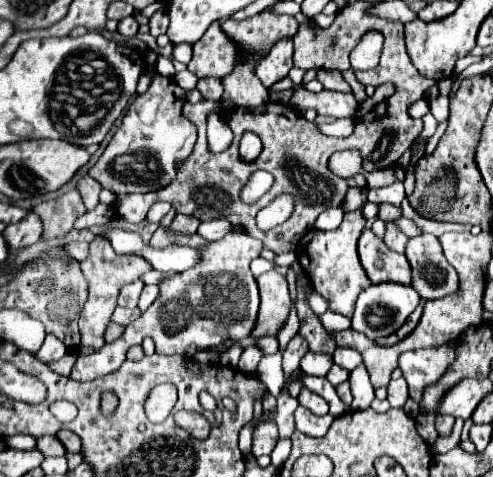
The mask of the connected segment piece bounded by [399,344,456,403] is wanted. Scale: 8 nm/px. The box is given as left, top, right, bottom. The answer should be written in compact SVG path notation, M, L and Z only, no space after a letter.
M447 344L435 349L415 349L399 355L399 369L409 385L409 395L419 403L423 385L439 380L447 367L455 360L455 349L447 349Z

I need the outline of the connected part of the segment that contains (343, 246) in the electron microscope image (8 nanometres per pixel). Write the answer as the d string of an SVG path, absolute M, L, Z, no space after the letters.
M361 211L345 213L343 223L335 231L309 231L301 241L297 249L297 261L305 269L305 275L309 277L313 289L329 303L329 311L351 317L355 309L357 295L371 285L367 281L367 275L359 263L357 257L357 239L365 227L365 219L361 217Z

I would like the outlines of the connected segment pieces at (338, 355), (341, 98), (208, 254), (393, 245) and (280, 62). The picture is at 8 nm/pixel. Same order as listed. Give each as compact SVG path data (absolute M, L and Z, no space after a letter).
M337 347L335 353L333 353L333 361L335 361L339 367L343 367L343 369L353 371L363 359L361 359L361 353L355 351L355 349L341 349L341 347Z
M307 89L295 91L291 97L291 105L295 103L295 109L307 111L315 109L319 115L331 115L331 117L347 117L355 119L357 101L353 93L339 93L339 91L321 91L321 93L309 93Z
M229 231L221 241L209 243L207 249L201 251L203 263L163 281L159 285L161 293L149 309L129 323L117 341L105 343L103 349L93 355L79 355L69 377L75 381L93 381L117 371L125 361L127 349L131 345L139 345L145 337L155 341L155 353L183 357L193 357L197 351L219 347L225 339L241 341L251 337L257 325L259 289L249 271L249 263L259 257L261 247L261 241L249 237L247 233L241 235L239 231Z
M387 223L387 233L385 233L385 245L391 249L391 251L397 251L397 253L405 253L405 245L409 241L407 235L403 235L395 223Z
M283 39L277 45L273 45L271 53L257 65L257 77L265 87L271 87L279 79L287 77L291 69L291 55L293 55L293 41Z

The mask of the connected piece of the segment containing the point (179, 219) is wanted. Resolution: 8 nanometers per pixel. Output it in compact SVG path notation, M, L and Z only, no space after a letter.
M177 213L173 223L171 224L171 228L175 230L175 233L181 233L181 235L191 235L197 232L199 225L199 219Z

